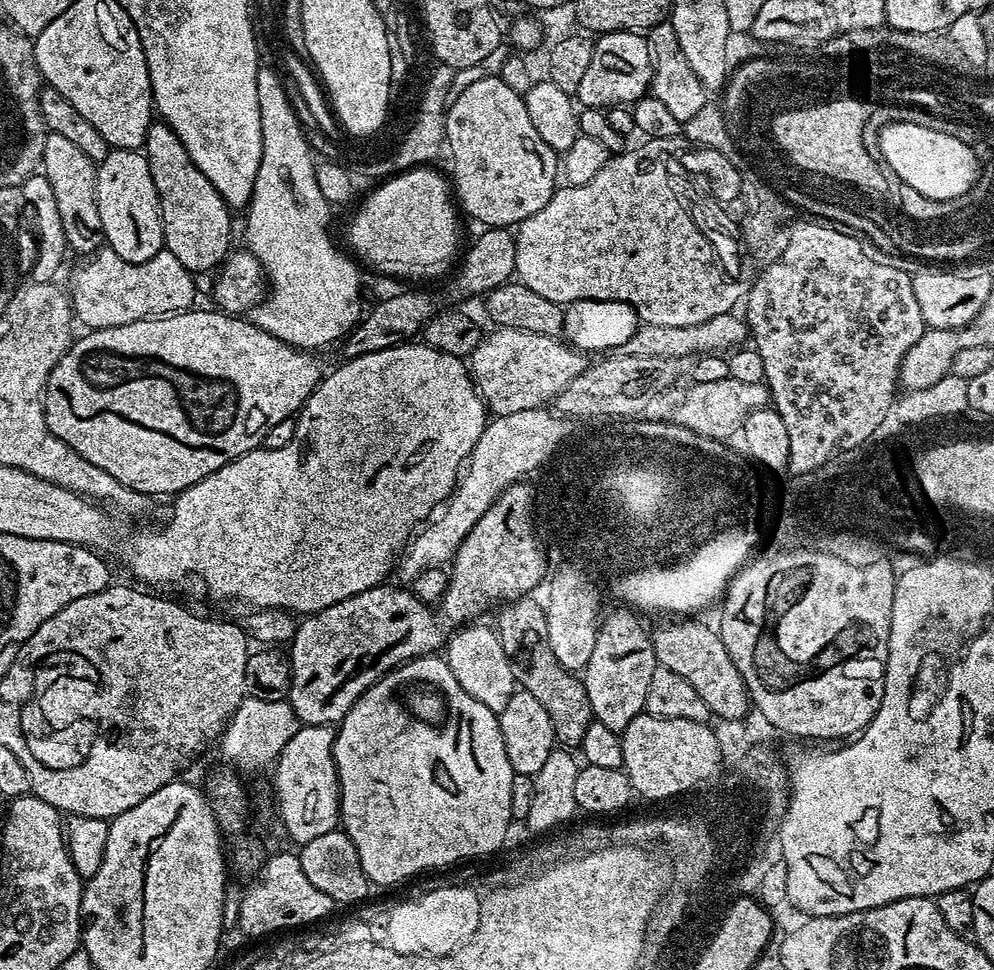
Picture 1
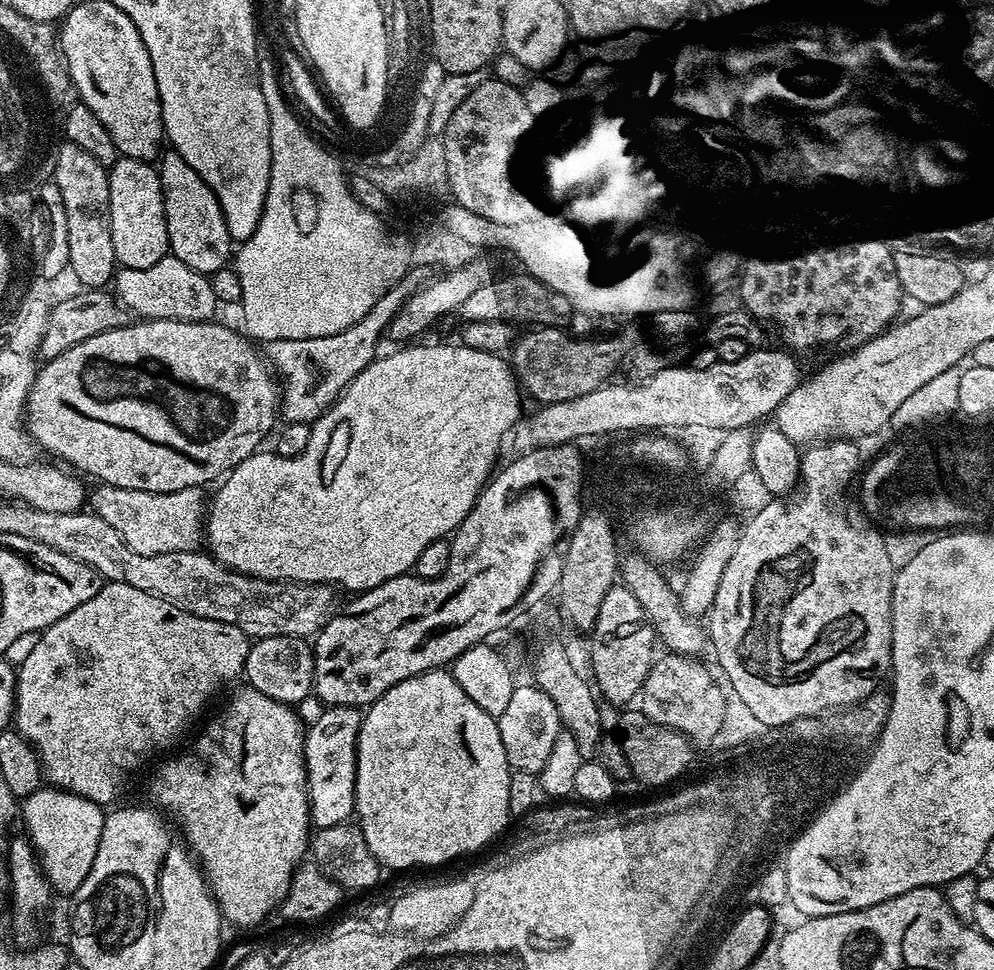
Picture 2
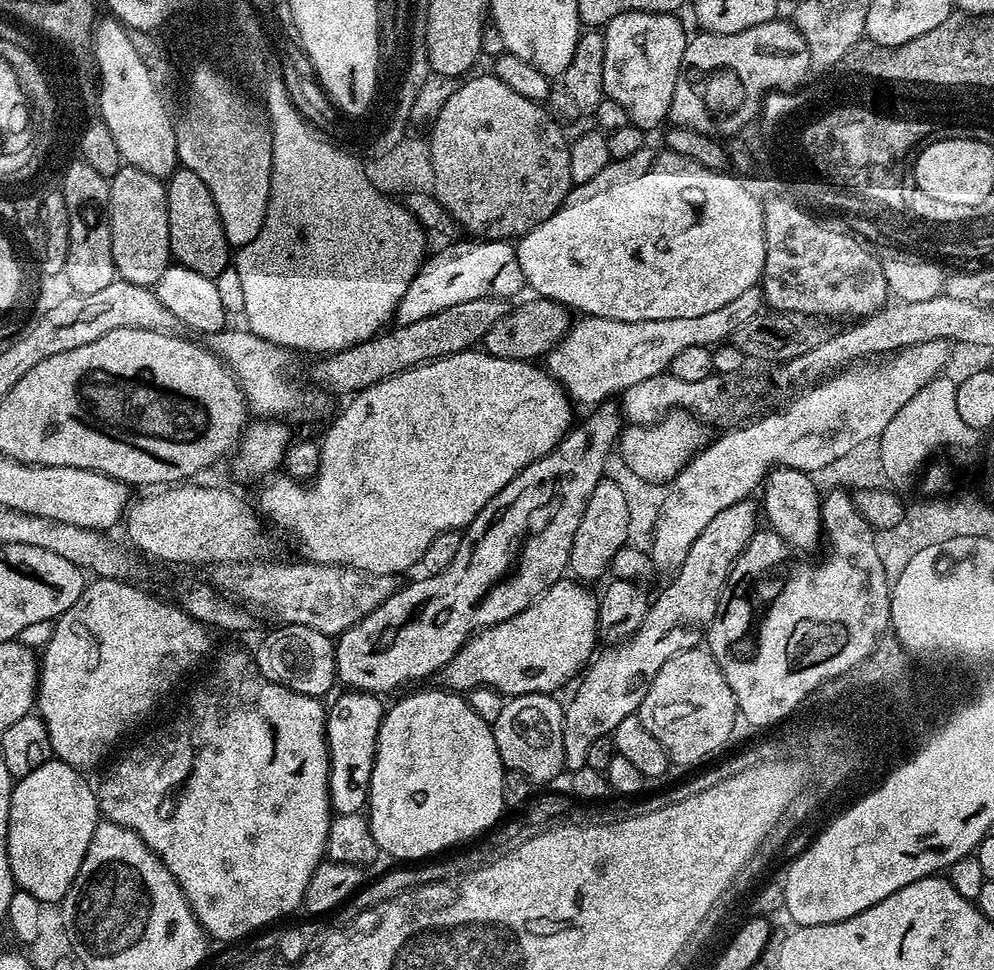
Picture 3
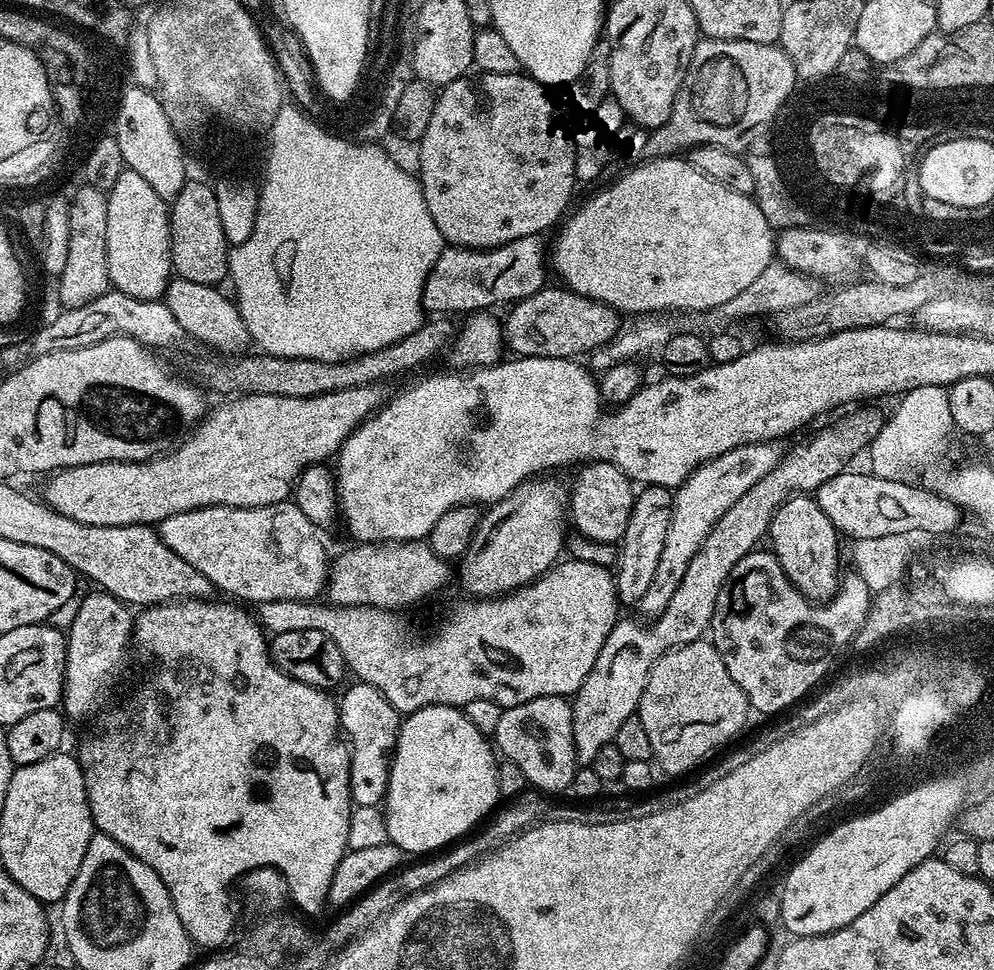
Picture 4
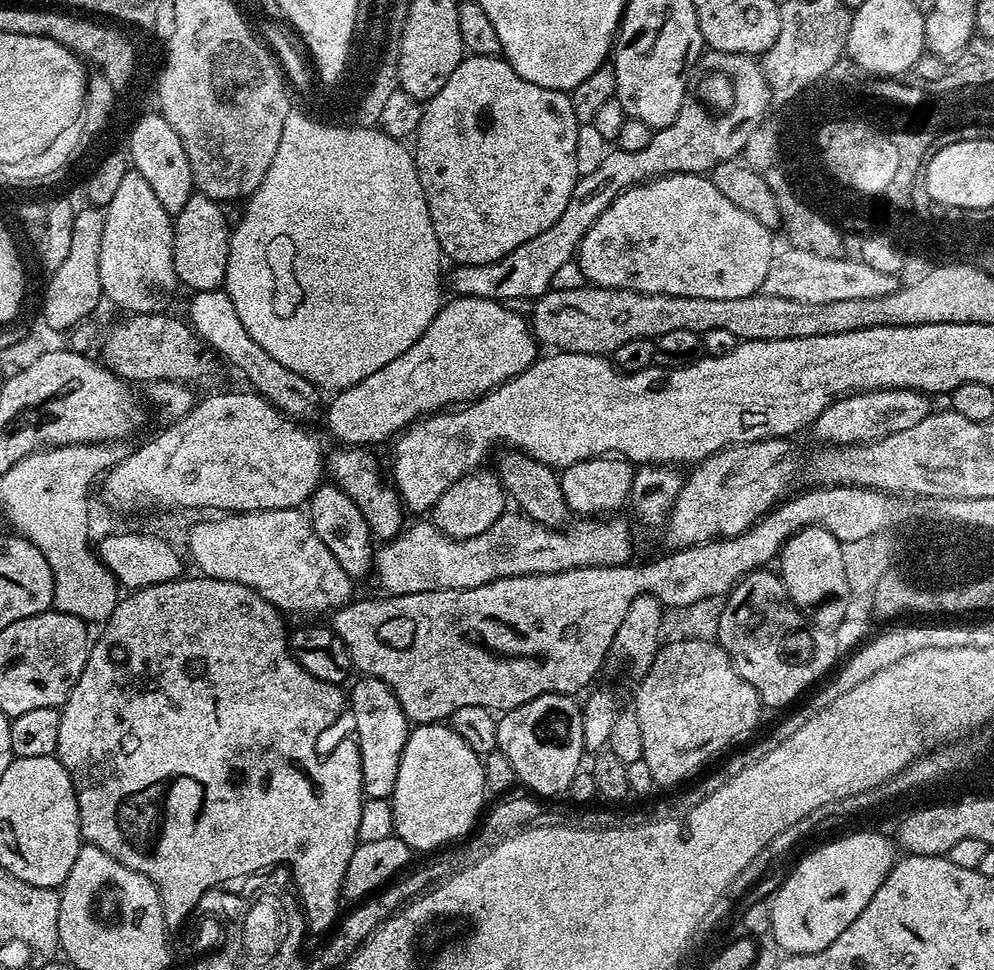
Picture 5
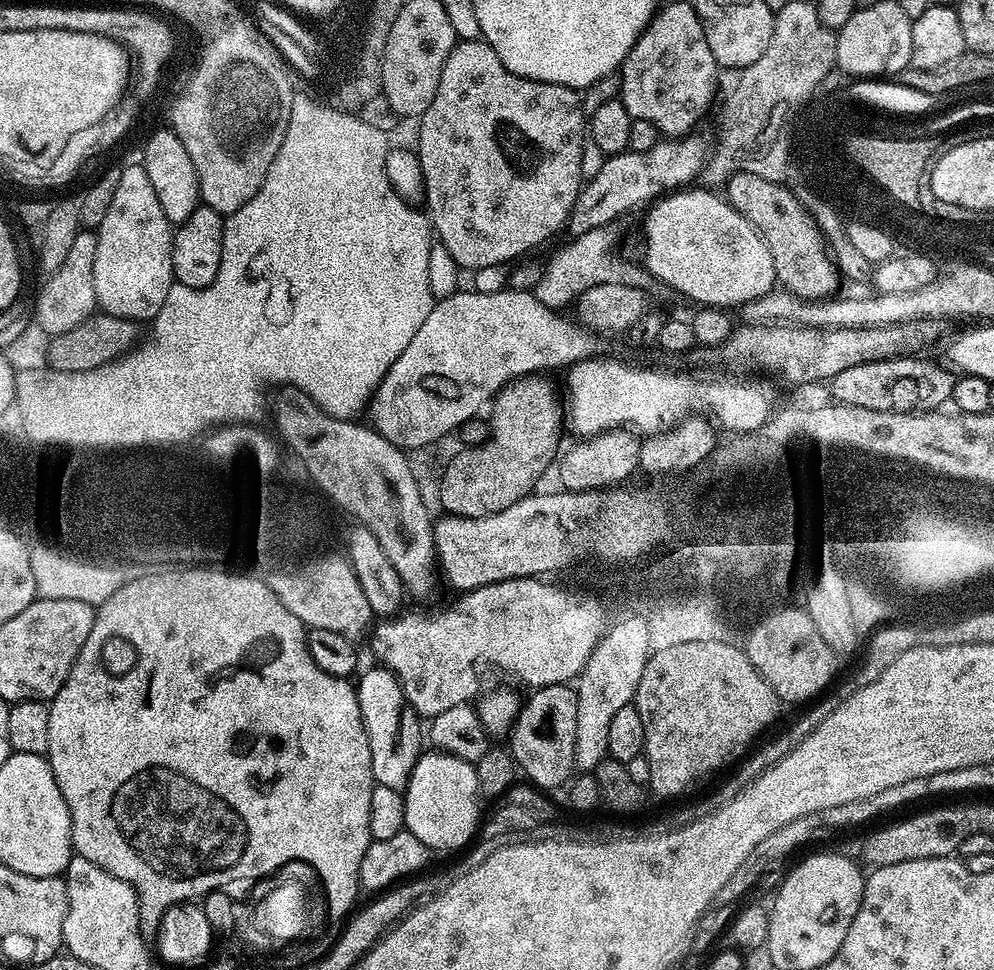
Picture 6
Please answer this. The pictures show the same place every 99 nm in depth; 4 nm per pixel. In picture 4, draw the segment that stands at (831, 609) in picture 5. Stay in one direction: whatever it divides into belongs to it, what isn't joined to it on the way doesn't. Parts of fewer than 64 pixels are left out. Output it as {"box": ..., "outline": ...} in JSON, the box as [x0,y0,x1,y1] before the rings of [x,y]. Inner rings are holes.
{"box":[767,494,842,602],"outline":[[[793,494],[786,502],[782,502],[768,528],[767,539],[772,540],[771,551],[776,553],[786,578],[790,578],[790,582],[807,600],[823,602],[836,595],[842,579],[841,537],[830,518],[822,514],[822,506],[818,506],[815,495]]]}

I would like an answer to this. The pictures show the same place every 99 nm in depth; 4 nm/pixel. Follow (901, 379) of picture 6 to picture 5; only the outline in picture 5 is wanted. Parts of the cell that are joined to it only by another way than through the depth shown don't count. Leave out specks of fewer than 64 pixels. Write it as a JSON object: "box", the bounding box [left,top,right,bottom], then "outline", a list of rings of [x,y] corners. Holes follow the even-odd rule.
{"box":[810,388,933,446],"outline":[[[875,388],[872,392],[853,392],[832,401],[822,414],[810,425],[813,432],[824,446],[847,446],[850,444],[871,444],[890,434],[898,434],[902,430],[910,430],[910,426],[918,426],[922,418],[933,411],[929,397],[923,392],[915,392],[912,388]]]}

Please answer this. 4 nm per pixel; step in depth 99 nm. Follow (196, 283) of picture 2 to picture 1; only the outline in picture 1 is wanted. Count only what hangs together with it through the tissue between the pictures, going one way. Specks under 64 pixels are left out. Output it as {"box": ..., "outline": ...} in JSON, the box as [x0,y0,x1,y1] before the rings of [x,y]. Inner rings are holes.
{"box":[70,246,197,330],"outline":[[[104,246],[99,252],[93,252],[72,272],[72,288],[70,287],[70,299],[72,310],[77,321],[80,320],[88,330],[97,328],[113,328],[114,326],[126,326],[130,322],[139,320],[159,320],[162,316],[174,316],[177,312],[186,312],[193,307],[196,300],[196,280],[197,277],[189,272],[174,254],[162,250],[154,254],[141,264],[126,262],[112,248]]]}

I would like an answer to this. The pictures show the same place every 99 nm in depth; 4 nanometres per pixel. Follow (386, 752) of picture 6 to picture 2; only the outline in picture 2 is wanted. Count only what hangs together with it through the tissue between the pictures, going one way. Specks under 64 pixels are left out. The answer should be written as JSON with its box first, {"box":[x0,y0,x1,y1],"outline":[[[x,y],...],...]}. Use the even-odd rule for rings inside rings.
{"box":[304,707,362,828],"outline":[[[325,707],[322,718],[318,718],[318,722],[307,725],[304,733],[304,766],[308,775],[308,819],[316,828],[325,828],[326,826],[338,826],[345,823],[353,815],[356,807],[356,743],[358,742],[358,734],[360,733],[360,722],[362,719],[361,709],[358,708],[334,708]]]}

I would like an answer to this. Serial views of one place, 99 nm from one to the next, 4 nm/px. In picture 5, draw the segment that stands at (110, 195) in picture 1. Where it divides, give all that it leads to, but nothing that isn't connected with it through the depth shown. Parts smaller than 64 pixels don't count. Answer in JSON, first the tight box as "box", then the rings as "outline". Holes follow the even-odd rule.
{"box":[100,170,178,314],"outline":[[[134,170],[122,178],[103,214],[106,222],[100,259],[103,299],[125,308],[128,314],[164,312],[178,289],[172,253],[173,217],[162,210],[154,190],[150,190],[150,182]]]}

